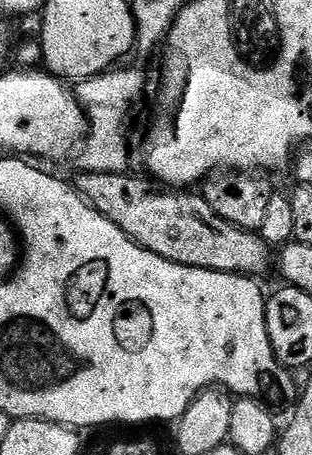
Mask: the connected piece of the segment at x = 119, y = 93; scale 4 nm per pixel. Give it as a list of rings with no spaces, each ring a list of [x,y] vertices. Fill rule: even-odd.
[[[116,66],[88,80],[78,81],[73,95],[87,115],[87,135],[79,156],[84,172],[127,172],[131,148],[127,145],[127,127],[131,124],[131,107],[143,96],[147,76],[139,68]]]

